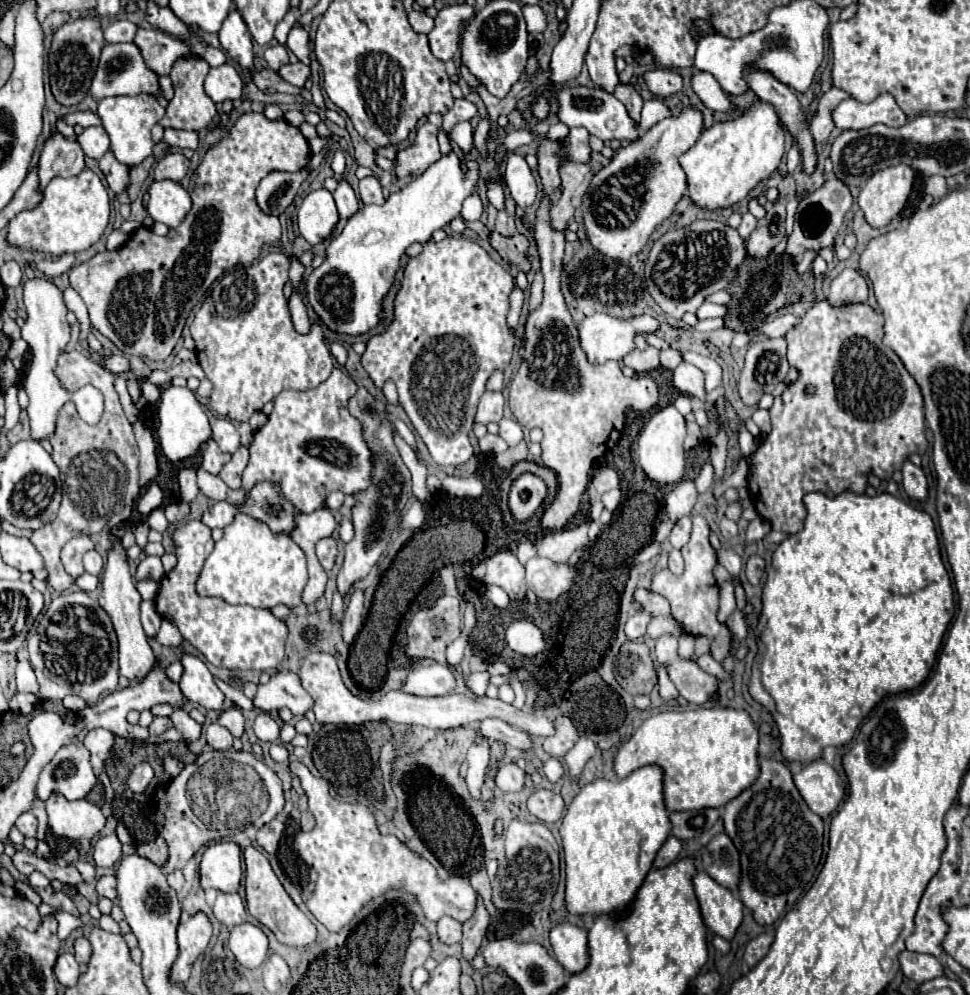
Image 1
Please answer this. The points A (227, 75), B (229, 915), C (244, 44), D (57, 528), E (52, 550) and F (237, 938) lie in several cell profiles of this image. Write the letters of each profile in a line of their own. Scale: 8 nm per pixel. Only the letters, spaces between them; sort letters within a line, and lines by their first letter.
A
B
C
D E
F

